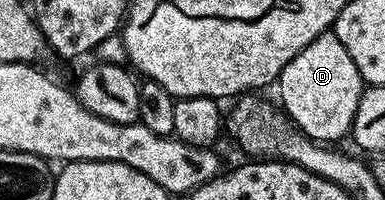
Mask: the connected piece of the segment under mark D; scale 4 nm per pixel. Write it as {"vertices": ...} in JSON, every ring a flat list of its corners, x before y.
{"vertices":[[332,32,321,34,287,68,283,68,279,79,281,102,289,119,297,129,318,144,337,144,341,137,353,128,355,108,359,108,363,83,355,60,351,60,347,48,339,44,339,36]]}

